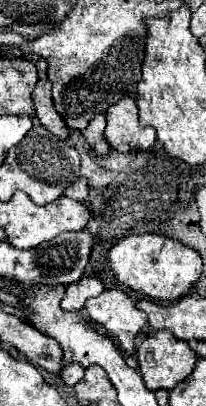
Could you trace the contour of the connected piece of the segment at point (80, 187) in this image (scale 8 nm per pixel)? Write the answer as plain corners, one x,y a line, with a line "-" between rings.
79,178
77,182
73,182
73,184
65,190
65,196
83,202
83,200
87,198
87,178

